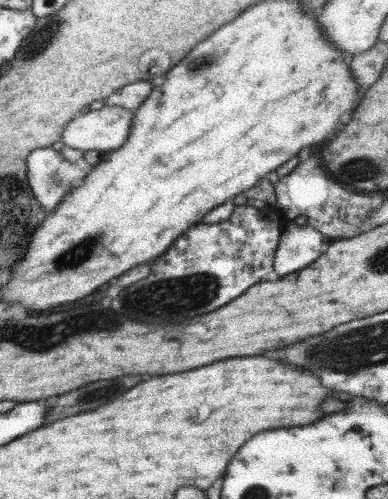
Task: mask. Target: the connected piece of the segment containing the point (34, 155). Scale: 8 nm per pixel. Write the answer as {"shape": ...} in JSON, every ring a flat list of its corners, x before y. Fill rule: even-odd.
{"shape":[[44,146,44,148,32,149,32,152,26,159,25,178,31,193,42,208,46,212,52,211,60,199,76,185,82,183,82,179,87,172,92,170,91,167,85,165,82,160,75,163,67,162,59,152,59,146]]}

